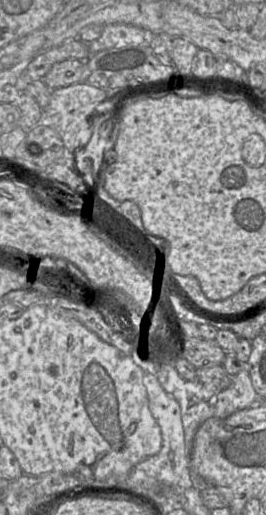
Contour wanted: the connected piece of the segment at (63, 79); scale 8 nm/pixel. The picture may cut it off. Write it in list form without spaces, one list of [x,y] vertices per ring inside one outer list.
[[[68,59],[55,64],[42,80],[54,90],[86,82],[89,76],[90,69],[86,60]]]

